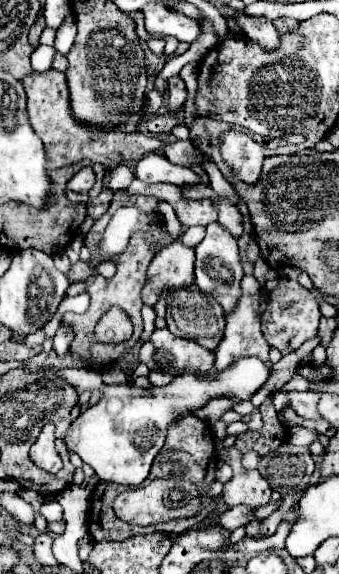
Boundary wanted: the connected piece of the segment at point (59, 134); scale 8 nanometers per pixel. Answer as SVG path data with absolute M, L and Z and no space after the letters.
M50 69L44 73L30 73L24 83L26 95L28 95L28 115L30 115L30 125L36 131L36 135L44 141L48 157L50 157L50 167L66 167L72 163L78 163L82 159L90 159L94 163L100 163L104 169L112 169L118 163L126 161L138 161L148 153L156 153L162 147L162 141L156 137L146 137L140 131L126 131L124 127L92 127L86 125L72 115L72 105L70 105L70 91L66 83L66 75L62 71Z

